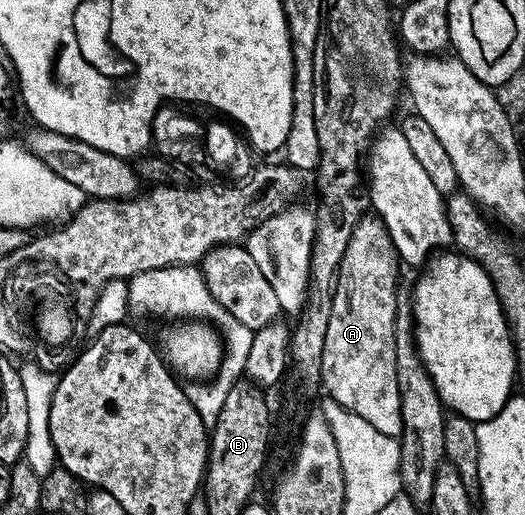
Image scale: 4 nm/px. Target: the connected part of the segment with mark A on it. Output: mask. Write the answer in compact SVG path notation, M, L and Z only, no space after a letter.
M373 214L363 215L362 220L352 229L352 241L348 241L348 249L344 249L344 257L340 261L338 284L332 301L332 317L328 317L328 333L324 337L321 381L321 386L326 387L325 394L335 399L345 411L356 413L356 417L364 417L368 425L380 429L380 433L388 433L388 437L397 440L402 437L394 336L400 294L398 267L400 268L400 260L390 240L388 229L381 219Z

